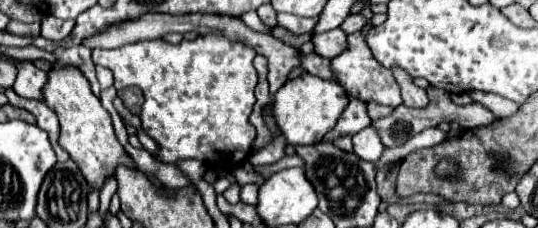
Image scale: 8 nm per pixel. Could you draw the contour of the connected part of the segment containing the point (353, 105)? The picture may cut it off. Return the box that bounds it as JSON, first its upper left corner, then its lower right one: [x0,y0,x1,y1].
[324,95,372,141]

